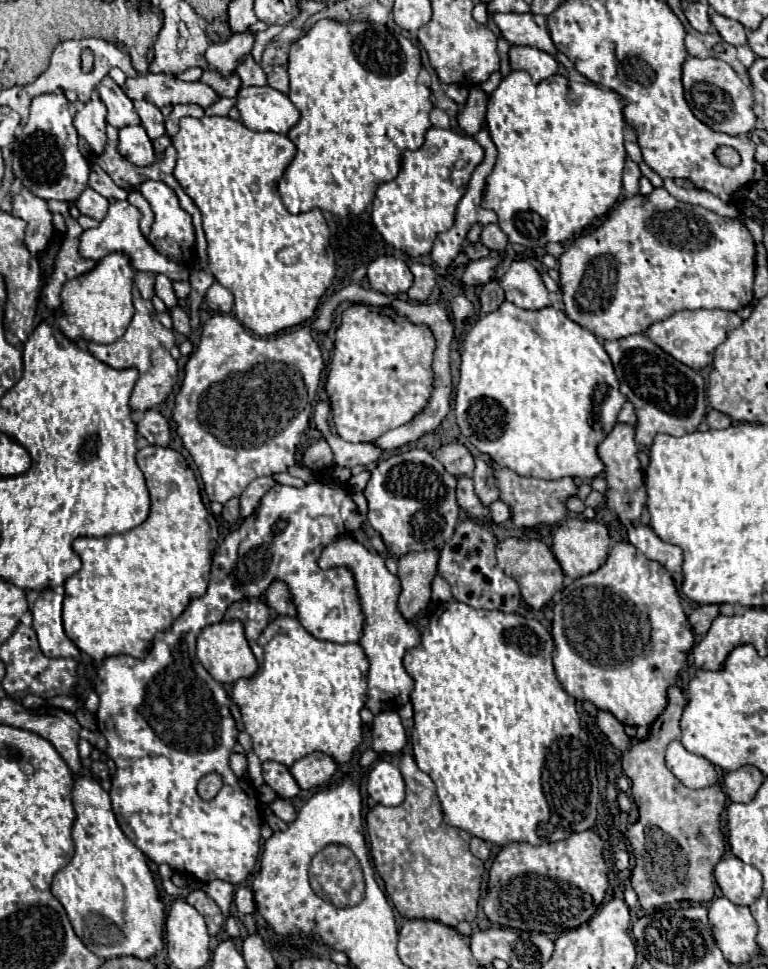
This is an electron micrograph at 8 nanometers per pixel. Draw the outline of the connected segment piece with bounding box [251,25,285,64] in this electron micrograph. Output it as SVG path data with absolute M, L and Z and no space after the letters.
M272 25L269 26L267 30L260 31L255 34L255 42L251 54L258 64L261 63L263 51L269 41L277 36L284 29L284 27L285 26L281 25Z

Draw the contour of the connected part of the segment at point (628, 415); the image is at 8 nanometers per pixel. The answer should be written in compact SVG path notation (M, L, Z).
M626 402L626 404L622 406L622 412L620 412L620 416L618 416L618 422L622 422L622 424L630 424L630 426L634 426L634 424L636 424L634 406L632 406L630 402Z

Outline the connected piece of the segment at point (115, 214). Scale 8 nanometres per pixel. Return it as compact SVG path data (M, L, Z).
M116 200L114 204L110 204L110 210L106 214L106 218L96 226L96 228L90 228L90 230L84 230L82 236L78 238L80 240L80 246L78 250L82 252L82 256L86 256L88 260L100 260L104 258L106 254L112 254L112 252L122 252L130 258L130 264L134 270L140 270L140 272L154 272L154 274L166 274L170 280L188 280L188 270L186 266L180 266L180 264L174 264L170 262L168 258L164 258L162 254L158 254L150 242L144 238L144 234L140 232L140 210L136 206L132 206L130 202L126 200Z

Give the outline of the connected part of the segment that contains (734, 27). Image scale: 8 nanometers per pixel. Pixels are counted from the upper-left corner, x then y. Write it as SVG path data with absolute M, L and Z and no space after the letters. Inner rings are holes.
M710 14L710 22L728 44L732 44L732 46L746 44L746 28L740 22L730 20L722 14Z

